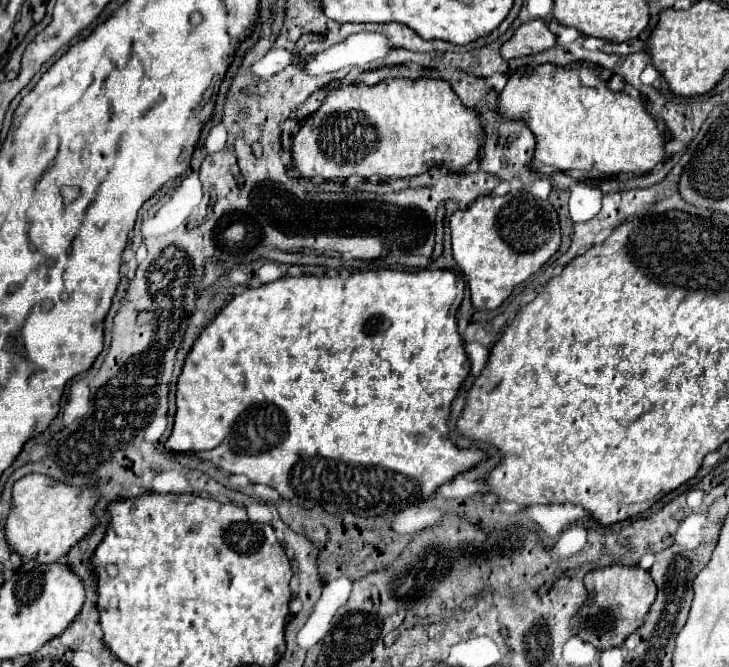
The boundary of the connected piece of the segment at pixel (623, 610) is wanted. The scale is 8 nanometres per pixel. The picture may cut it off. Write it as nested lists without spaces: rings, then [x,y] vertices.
[[[611,564],[605,568],[597,568],[587,572],[585,586],[589,590],[589,598],[579,612],[579,622],[575,624],[575,634],[585,642],[593,644],[597,650],[607,650],[613,646],[621,646],[625,638],[635,632],[655,600],[657,588],[647,570],[639,566],[619,566]]]

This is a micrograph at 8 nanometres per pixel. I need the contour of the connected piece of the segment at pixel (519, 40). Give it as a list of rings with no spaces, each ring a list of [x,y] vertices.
[[[531,20],[527,24],[521,24],[509,42],[503,44],[501,56],[505,60],[511,58],[523,58],[529,54],[537,54],[549,48],[555,48],[557,36],[549,30],[545,20]]]

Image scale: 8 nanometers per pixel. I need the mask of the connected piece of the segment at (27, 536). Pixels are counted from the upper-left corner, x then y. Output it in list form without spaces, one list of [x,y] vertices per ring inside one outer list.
[[[43,474],[23,476],[13,486],[13,512],[5,526],[11,550],[21,554],[23,560],[39,560],[43,564],[57,562],[99,524],[93,512],[99,498],[101,492],[91,486],[67,486]]]

